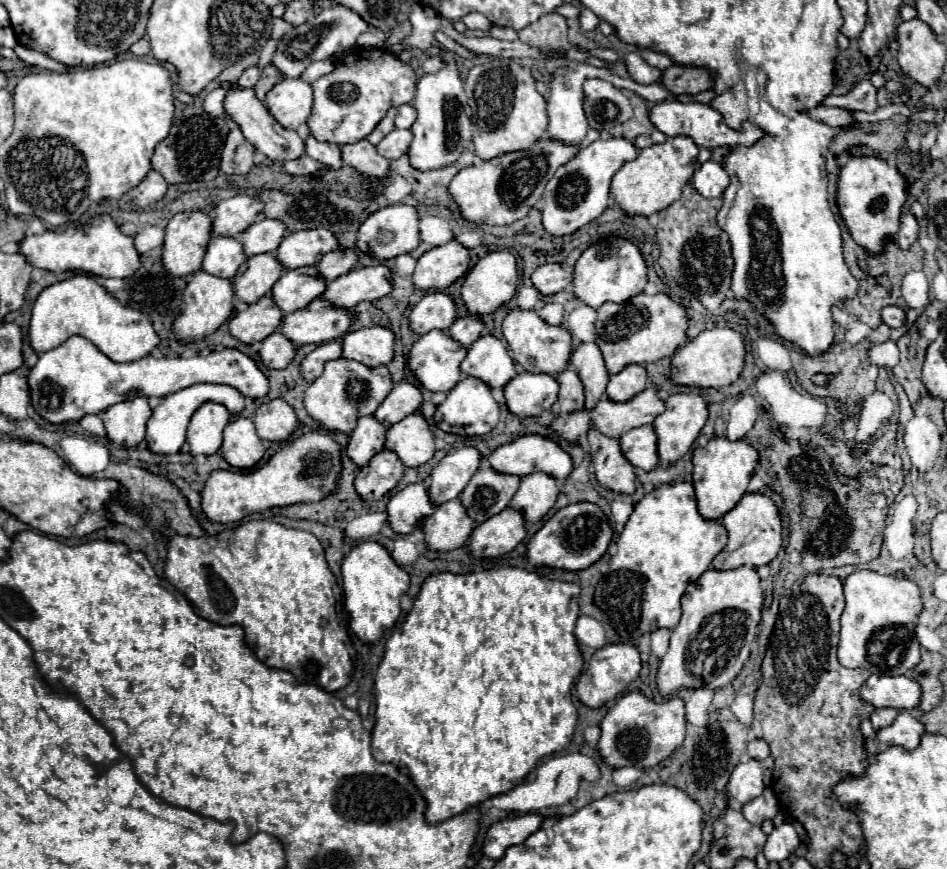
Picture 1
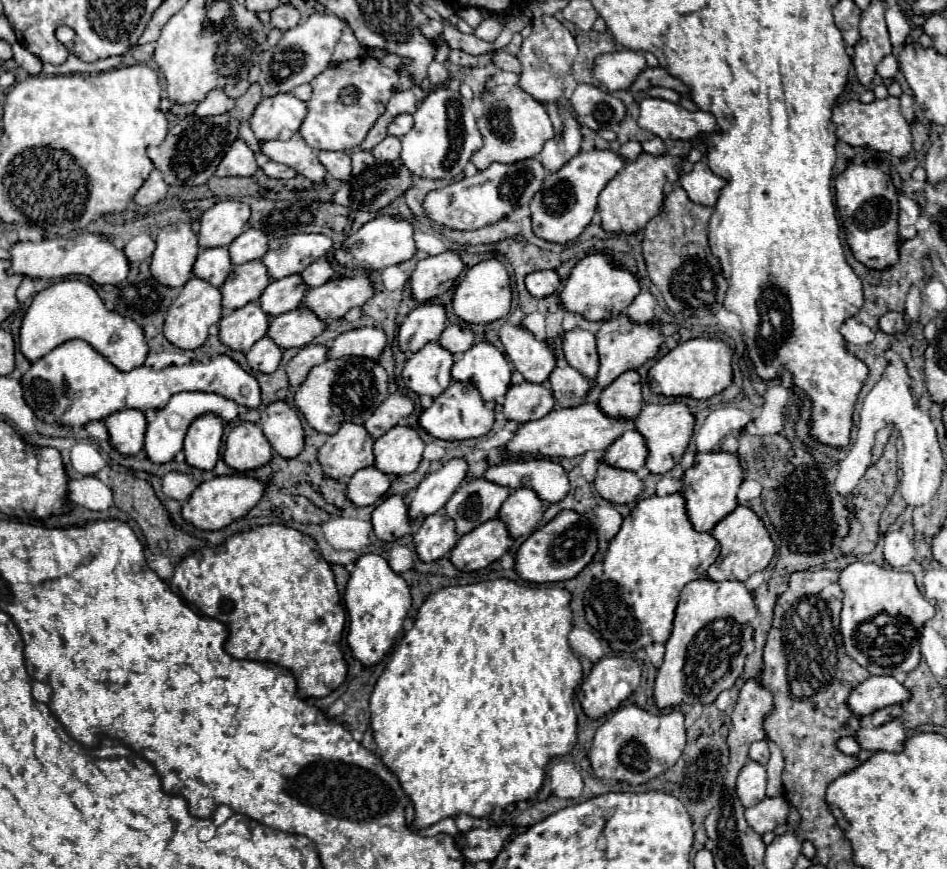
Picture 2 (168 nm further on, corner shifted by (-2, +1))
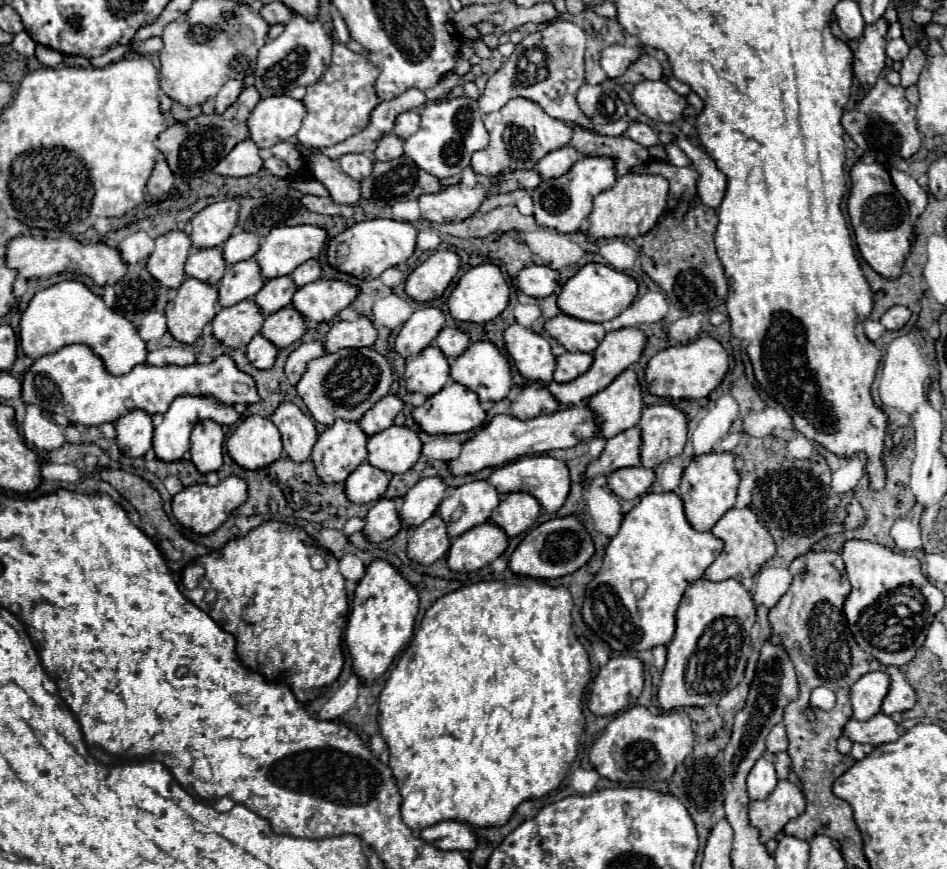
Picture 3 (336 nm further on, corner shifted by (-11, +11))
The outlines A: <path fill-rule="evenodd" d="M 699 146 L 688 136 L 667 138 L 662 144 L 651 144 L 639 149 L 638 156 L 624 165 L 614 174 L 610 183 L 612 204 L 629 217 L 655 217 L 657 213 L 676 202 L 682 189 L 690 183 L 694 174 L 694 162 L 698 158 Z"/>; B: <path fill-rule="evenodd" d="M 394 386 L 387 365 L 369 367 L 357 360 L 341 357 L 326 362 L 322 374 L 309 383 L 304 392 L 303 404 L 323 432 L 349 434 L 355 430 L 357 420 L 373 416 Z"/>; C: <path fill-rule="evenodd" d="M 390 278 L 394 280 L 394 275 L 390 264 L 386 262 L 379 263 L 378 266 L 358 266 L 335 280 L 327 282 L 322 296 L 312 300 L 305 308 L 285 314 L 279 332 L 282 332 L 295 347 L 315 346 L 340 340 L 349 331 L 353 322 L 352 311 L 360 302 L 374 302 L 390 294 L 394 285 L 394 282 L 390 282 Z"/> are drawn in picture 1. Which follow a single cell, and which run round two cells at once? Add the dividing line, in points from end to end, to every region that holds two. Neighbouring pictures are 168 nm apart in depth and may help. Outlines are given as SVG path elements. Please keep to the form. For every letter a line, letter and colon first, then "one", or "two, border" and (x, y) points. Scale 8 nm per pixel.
A: one
B: one
C: two, border (320, 297), (336, 307), (347, 309), (351, 312)

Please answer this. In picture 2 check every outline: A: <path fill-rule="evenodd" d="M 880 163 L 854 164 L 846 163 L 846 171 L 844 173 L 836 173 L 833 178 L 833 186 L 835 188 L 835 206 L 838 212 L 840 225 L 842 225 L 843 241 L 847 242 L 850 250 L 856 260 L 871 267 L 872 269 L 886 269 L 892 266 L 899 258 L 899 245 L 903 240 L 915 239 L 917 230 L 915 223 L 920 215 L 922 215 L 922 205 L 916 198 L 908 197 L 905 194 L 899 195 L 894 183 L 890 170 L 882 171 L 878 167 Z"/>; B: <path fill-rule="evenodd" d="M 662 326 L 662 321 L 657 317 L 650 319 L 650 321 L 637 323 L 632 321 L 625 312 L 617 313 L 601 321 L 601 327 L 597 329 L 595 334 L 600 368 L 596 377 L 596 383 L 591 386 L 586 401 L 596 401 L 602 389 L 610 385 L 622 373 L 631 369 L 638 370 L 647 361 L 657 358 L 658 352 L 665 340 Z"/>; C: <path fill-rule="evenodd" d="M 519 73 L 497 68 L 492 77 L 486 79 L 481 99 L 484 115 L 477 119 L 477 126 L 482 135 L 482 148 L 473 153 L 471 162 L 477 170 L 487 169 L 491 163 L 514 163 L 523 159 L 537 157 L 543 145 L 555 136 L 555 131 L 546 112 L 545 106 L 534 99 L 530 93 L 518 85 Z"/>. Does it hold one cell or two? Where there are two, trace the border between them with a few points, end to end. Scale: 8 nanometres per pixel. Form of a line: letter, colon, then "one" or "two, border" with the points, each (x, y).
A: two, border (899, 195), (897, 197), (897, 222), (898, 236), (902, 240)
B: one
C: one

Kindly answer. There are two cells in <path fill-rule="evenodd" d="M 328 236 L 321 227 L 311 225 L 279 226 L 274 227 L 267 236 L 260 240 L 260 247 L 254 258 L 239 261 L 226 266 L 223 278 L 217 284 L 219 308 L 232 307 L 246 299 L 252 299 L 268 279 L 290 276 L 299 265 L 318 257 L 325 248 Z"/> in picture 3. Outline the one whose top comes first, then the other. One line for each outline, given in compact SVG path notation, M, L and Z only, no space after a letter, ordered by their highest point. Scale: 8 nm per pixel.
M311 225L274 227L267 236L260 240L260 247L255 252L255 262L259 264L260 275L264 281L283 276L290 276L299 265L318 257L325 248L328 236L321 227Z
M254 258L226 266L223 278L217 284L219 308L232 307L246 299L252 299L264 284L259 264Z

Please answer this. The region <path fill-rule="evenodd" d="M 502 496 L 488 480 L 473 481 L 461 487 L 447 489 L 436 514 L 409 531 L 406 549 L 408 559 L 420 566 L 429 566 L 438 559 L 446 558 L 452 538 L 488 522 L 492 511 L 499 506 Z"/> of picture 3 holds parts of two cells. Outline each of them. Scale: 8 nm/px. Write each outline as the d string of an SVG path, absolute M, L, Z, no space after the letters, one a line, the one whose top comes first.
M488 480L473 481L447 489L436 515L445 522L448 537L459 537L473 527L488 522L502 496Z
M434 514L419 527L409 531L406 555L420 566L429 566L438 559L446 558L451 541L445 522Z

